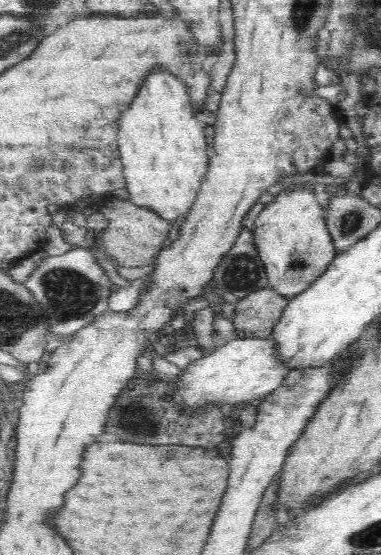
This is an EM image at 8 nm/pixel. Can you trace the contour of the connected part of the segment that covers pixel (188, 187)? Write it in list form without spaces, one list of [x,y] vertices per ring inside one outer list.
[[[154,71],[142,83],[140,93],[132,101],[130,109],[120,117],[118,143],[120,157],[129,201],[137,207],[150,209],[166,221],[181,220],[194,206],[200,191],[204,175],[208,171],[213,156],[208,154],[208,144],[204,134],[205,125],[195,116],[192,100],[188,94],[186,83],[180,81],[172,72]]]

